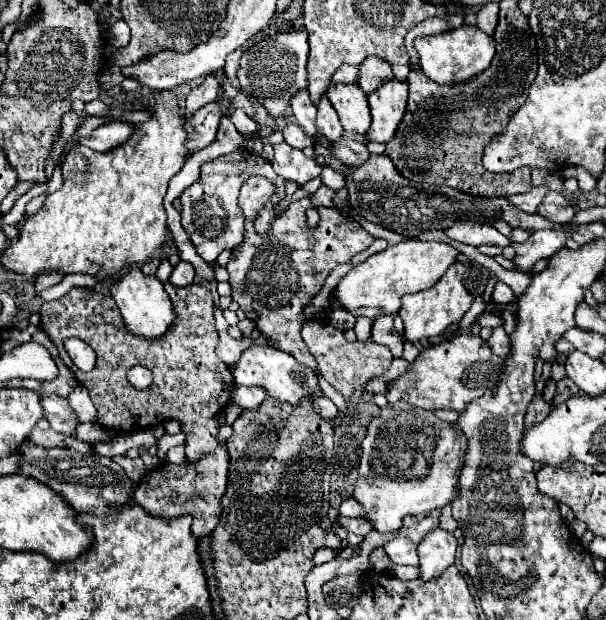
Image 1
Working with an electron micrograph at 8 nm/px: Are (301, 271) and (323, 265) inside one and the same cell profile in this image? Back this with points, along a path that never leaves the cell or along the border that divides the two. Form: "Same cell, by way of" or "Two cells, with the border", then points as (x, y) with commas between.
Same cell, by way of (311, 262)

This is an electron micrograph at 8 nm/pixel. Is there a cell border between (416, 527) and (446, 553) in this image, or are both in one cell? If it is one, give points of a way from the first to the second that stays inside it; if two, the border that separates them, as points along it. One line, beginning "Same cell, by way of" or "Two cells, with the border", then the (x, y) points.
Two cells, with the border (417, 545), (432, 530), (435, 530), (436, 528)

